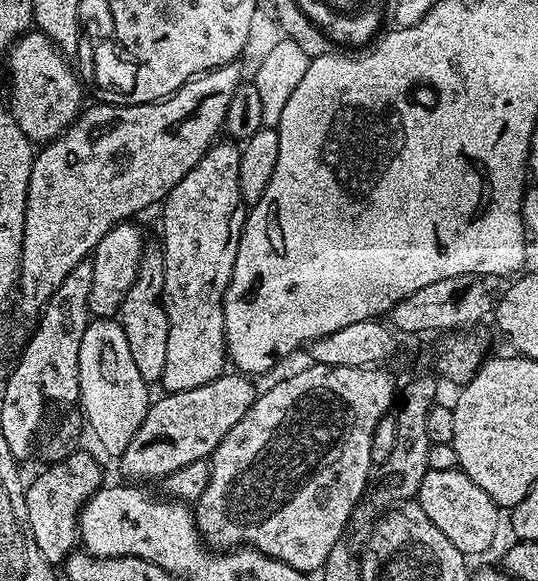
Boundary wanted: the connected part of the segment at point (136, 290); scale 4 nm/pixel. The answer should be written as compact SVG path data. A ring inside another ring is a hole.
M146 246L140 255L131 289L127 289L119 312L119 322L127 337L127 349L131 349L131 358L135 361L135 369L139 369L139 377L143 377L146 385L160 384L163 365L167 365L169 322L161 298L164 284L165 252L160 246Z

